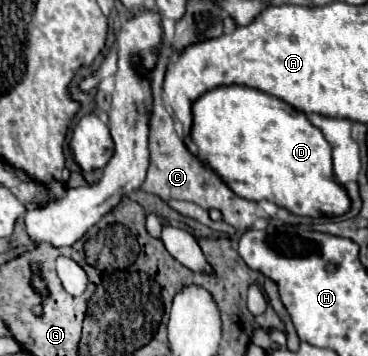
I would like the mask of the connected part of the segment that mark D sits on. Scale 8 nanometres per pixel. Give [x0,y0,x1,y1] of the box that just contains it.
[190,85,352,217]

